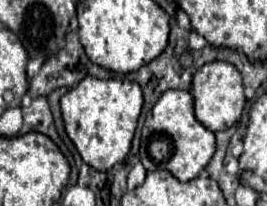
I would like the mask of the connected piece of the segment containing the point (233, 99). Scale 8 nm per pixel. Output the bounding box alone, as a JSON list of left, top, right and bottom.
[191,61,245,133]

